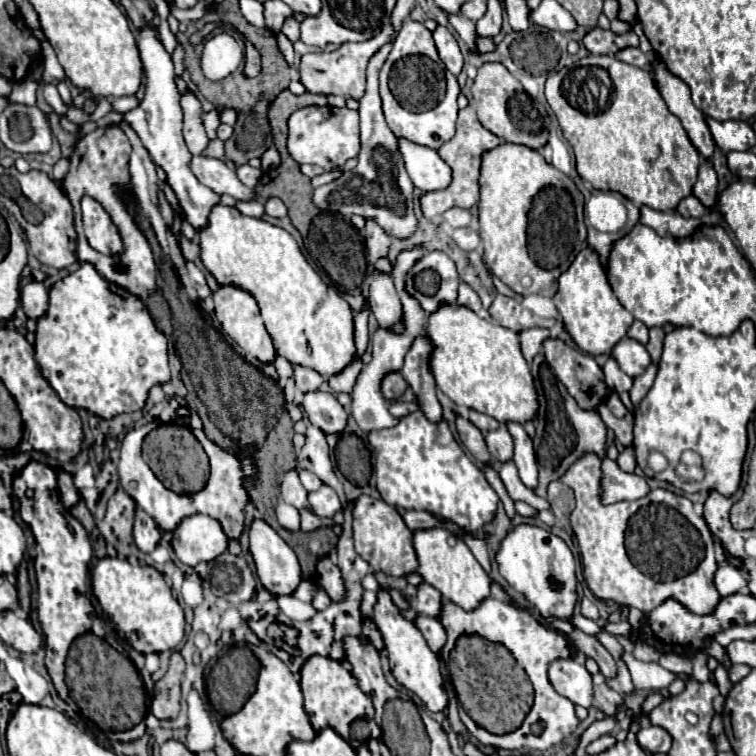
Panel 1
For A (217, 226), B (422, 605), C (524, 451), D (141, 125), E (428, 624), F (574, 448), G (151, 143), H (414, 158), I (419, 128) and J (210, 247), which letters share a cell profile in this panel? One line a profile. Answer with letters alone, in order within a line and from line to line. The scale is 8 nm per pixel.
A J
B
C
D G
E
F
H
I

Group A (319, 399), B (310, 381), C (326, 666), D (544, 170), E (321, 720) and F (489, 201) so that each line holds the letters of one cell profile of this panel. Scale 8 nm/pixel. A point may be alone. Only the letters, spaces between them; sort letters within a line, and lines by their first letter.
A
B
C E
D F

